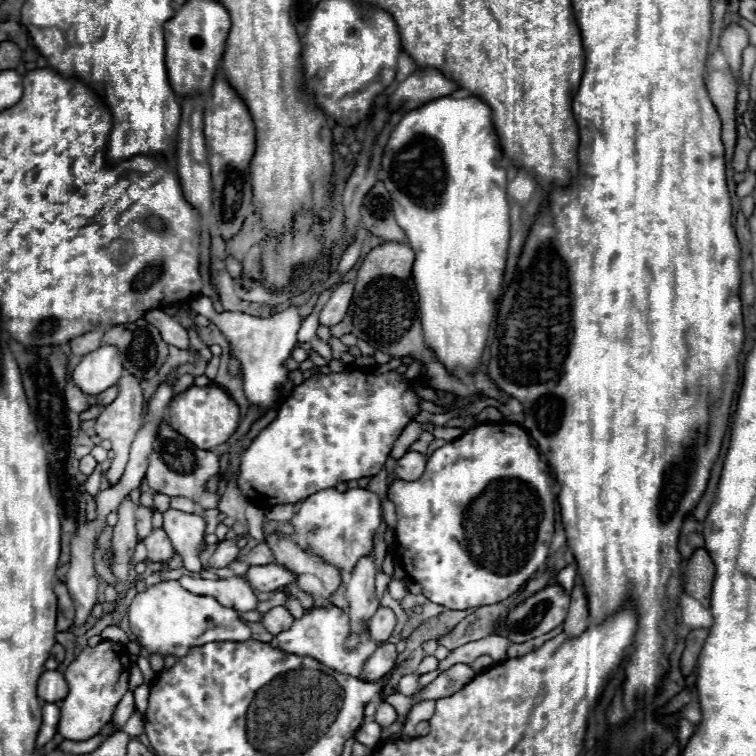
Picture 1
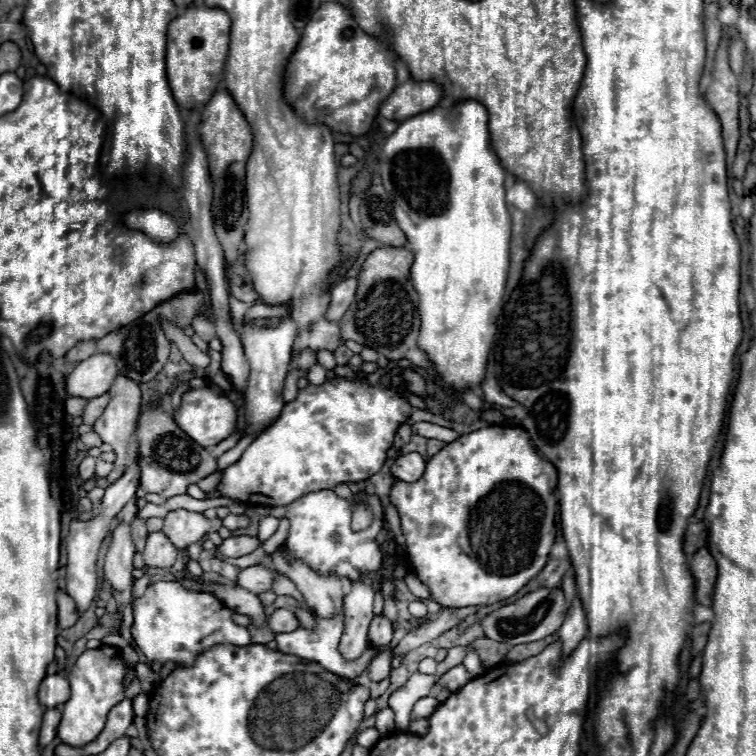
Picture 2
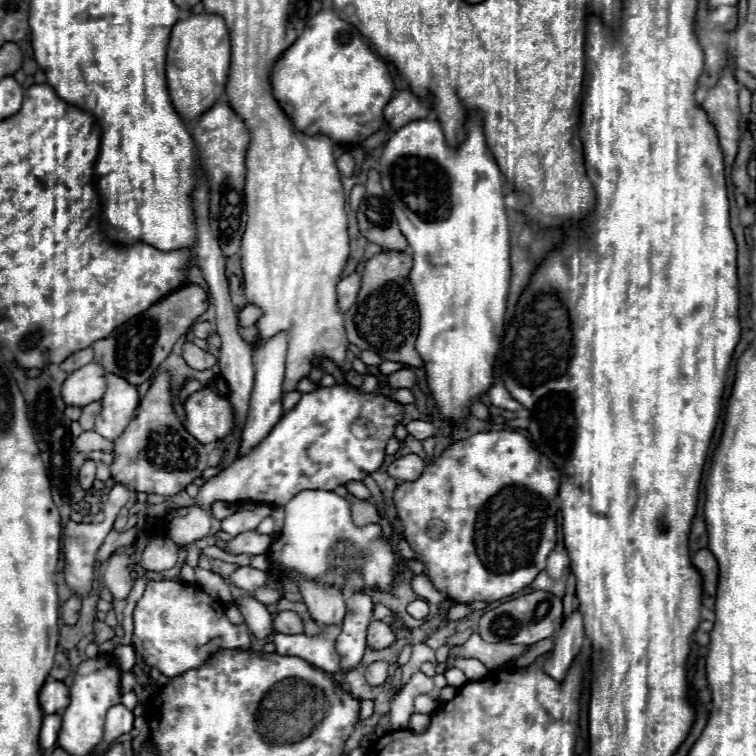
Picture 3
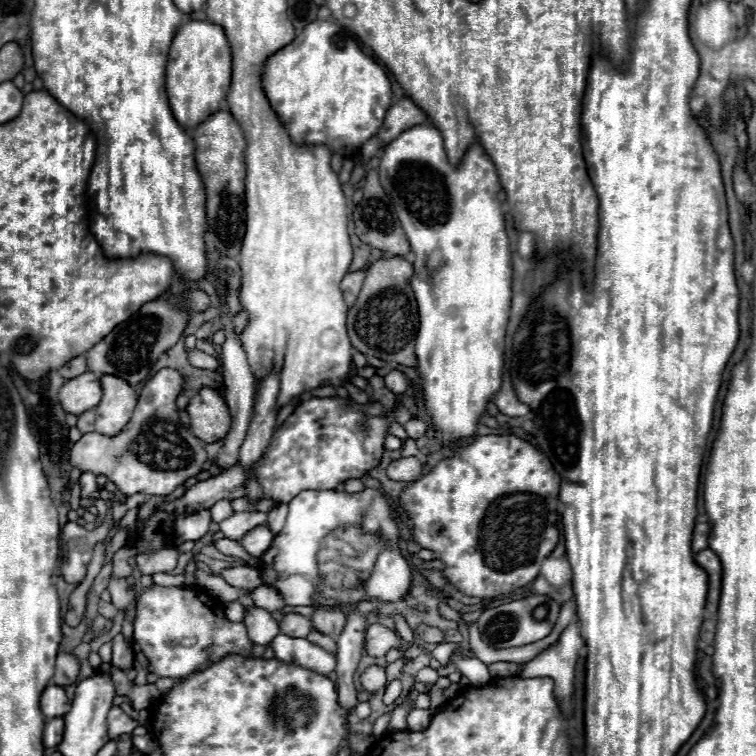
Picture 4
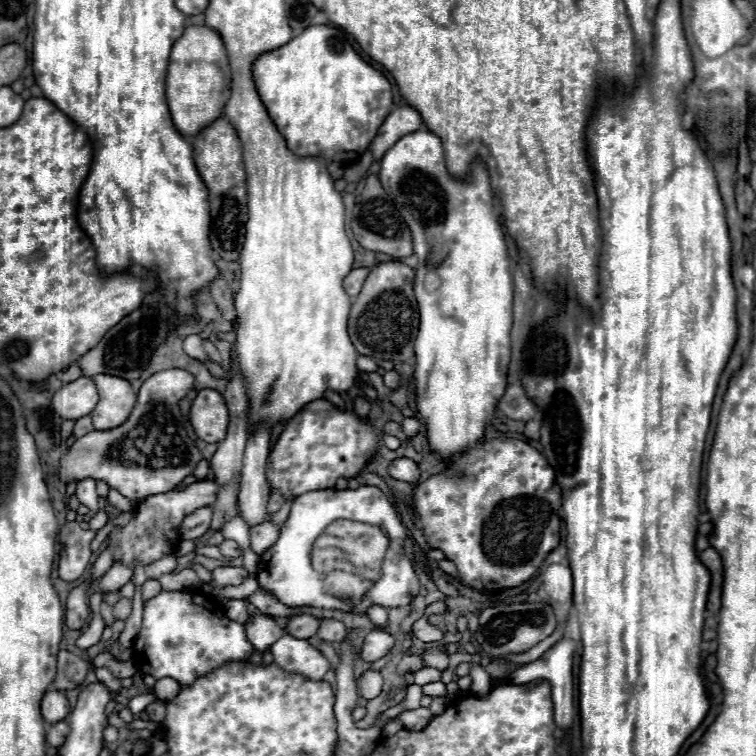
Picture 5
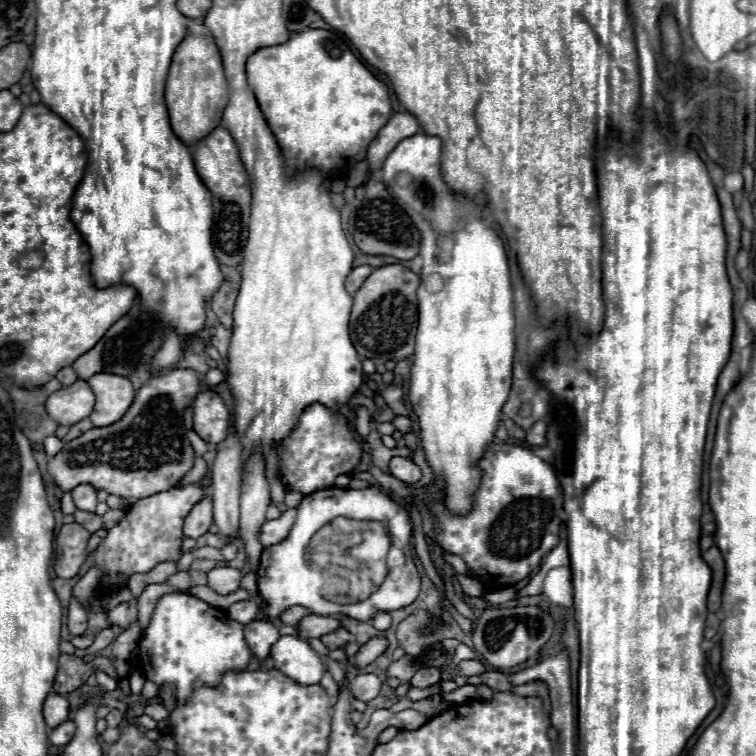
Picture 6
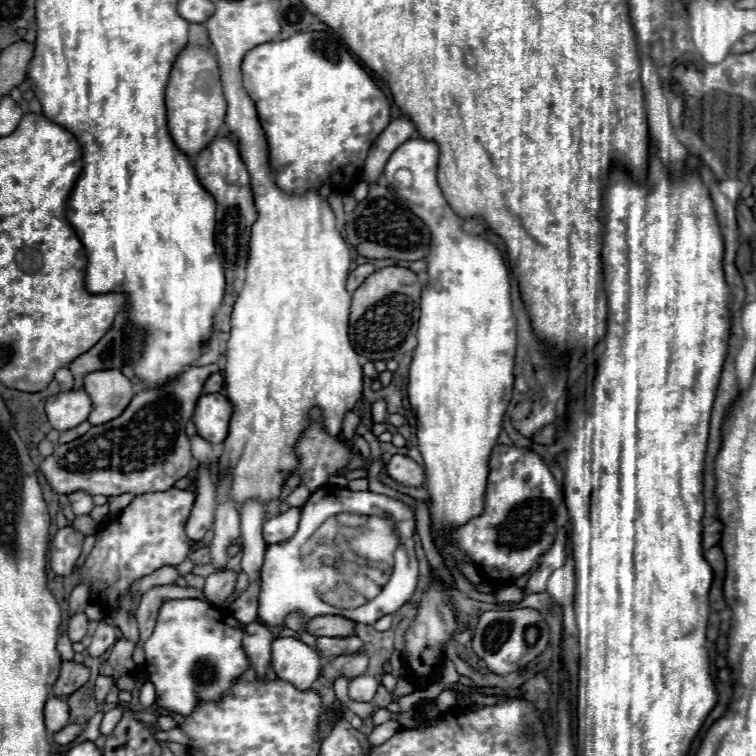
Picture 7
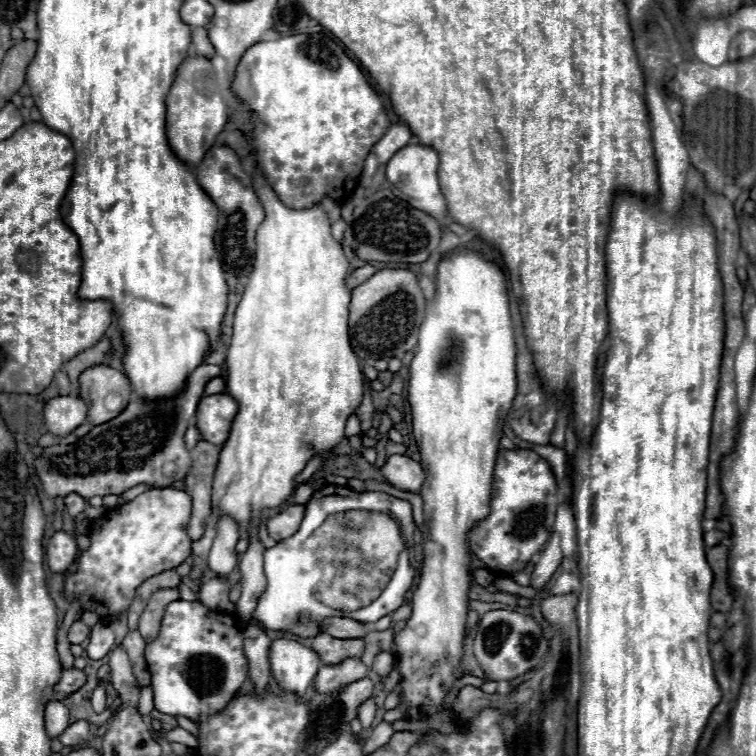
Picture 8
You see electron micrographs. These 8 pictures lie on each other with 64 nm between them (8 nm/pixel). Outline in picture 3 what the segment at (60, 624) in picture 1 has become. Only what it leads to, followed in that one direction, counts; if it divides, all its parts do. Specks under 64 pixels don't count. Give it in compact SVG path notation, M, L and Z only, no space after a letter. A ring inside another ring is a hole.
M70 596L66 602L60 604L60 620L66 626L74 626L78 622L78 612L80 612L80 598L78 596Z

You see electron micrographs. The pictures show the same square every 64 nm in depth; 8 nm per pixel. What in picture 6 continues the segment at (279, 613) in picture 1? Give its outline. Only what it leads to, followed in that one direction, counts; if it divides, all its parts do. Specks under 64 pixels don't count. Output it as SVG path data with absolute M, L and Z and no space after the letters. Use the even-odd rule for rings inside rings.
M312 614L312 616L304 616L298 622L296 632L302 638L318 638L318 636L322 636L326 632L332 632L338 626L340 626L340 622L330 618L330 616L316 616L316 614Z

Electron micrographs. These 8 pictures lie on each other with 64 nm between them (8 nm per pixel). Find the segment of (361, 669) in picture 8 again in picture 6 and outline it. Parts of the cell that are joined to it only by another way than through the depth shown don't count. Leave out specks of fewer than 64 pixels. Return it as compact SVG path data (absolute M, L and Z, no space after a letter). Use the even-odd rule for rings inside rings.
M376 636L376 638L370 638L354 658L348 658L346 662L346 668L348 666L358 666L358 668L366 668L368 664L372 664L380 654L384 654L384 650L388 648L388 640L382 638L382 636Z

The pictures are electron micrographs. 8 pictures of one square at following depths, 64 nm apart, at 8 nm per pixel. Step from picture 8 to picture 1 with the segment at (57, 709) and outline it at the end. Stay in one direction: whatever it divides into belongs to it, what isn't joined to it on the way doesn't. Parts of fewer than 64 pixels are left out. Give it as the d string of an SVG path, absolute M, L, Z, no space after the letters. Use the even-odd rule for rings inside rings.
M46 670L38 680L38 696L44 702L58 702L64 700L68 694L68 686L64 676L58 670Z

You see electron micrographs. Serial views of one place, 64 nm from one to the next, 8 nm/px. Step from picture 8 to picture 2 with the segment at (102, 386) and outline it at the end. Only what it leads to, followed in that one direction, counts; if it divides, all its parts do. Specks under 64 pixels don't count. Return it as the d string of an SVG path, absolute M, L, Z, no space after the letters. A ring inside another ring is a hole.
M118 376L110 388L110 394L112 394L112 400L110 404L106 406L106 410L102 412L102 416L94 422L94 432L112 446L114 454L116 454L116 460L114 460L114 468L112 472L108 474L108 482L116 482L122 474L124 474L124 468L126 468L126 454L128 454L128 442L138 426L138 420L140 420L140 408L142 408L142 394L140 394L140 388L134 380L128 380L126 376Z

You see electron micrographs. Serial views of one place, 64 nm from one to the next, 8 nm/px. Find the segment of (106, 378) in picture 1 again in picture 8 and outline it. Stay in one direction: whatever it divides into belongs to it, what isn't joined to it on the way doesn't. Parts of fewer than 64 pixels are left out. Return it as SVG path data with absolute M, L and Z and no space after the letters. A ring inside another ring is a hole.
M56 396L46 402L44 418L46 426L56 436L66 436L76 430L88 414L88 406L80 396Z

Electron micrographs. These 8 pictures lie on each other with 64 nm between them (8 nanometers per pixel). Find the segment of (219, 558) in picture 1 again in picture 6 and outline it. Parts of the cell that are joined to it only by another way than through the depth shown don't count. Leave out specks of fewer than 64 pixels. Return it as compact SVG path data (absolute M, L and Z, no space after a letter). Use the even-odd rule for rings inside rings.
M286 510L280 518L276 520L266 520L264 526L260 528L260 544L264 548L272 546L272 544L278 544L280 540L284 540L284 536L288 536L292 524L294 524L294 516L296 516L296 510Z

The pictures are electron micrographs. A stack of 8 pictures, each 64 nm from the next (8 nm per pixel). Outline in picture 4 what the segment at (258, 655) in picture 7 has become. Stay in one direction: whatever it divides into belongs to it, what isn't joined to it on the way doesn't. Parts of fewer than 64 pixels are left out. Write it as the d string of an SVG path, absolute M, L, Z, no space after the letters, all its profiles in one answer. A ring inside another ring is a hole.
M250 606L244 612L244 624L246 624L248 636L254 644L270 644L274 640L274 636L280 634L278 622L270 616L268 610L258 608L258 606Z

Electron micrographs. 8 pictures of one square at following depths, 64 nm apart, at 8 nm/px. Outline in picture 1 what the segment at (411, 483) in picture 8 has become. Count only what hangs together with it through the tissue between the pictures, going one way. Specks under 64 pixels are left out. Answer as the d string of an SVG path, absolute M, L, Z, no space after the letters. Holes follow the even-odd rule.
M406 452L396 460L396 478L400 480L418 480L424 474L426 456L420 452Z

